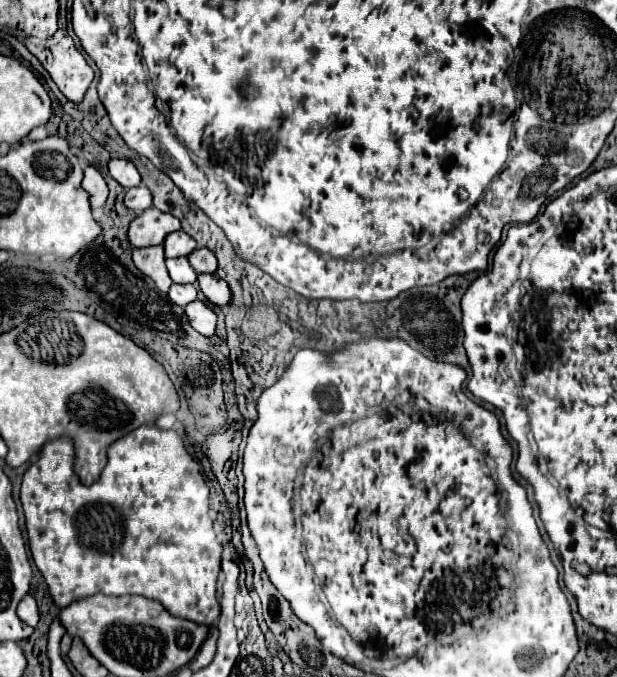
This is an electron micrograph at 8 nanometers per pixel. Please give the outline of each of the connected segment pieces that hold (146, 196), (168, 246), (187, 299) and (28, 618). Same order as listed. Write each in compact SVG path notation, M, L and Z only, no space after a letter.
M144 185L132 187L132 189L126 191L124 203L126 203L126 207L130 207L132 211L142 213L142 211L146 211L146 209L152 207L152 193L150 193Z
M182 229L170 233L166 237L166 241L164 241L166 257L184 257L184 255L190 255L196 247L198 247L196 241L188 233L184 233Z
M172 285L168 291L168 297L176 303L176 305L188 305L192 301L196 301L196 287L194 285Z
M26 595L26 597L20 601L20 605L18 605L18 617L20 617L26 625L36 627L36 623L38 623L38 607L36 607L36 601L34 601L32 595Z

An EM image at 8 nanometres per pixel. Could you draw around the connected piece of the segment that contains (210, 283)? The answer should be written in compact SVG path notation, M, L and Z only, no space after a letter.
M212 273L212 275L200 275L198 277L198 285L200 285L202 293L206 295L206 299L212 305L226 307L230 303L230 299L232 299L232 291L230 291L228 283L224 279L220 279L216 273Z

